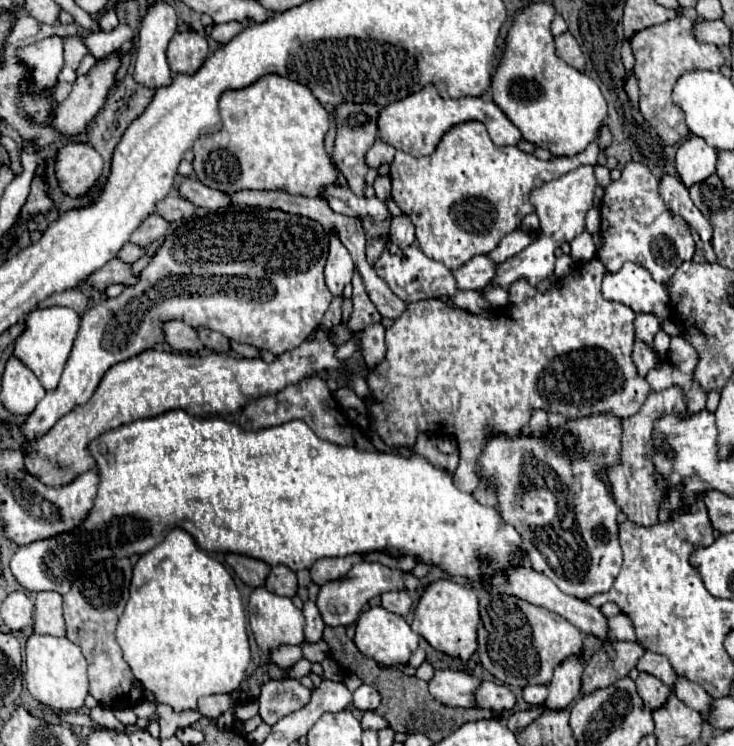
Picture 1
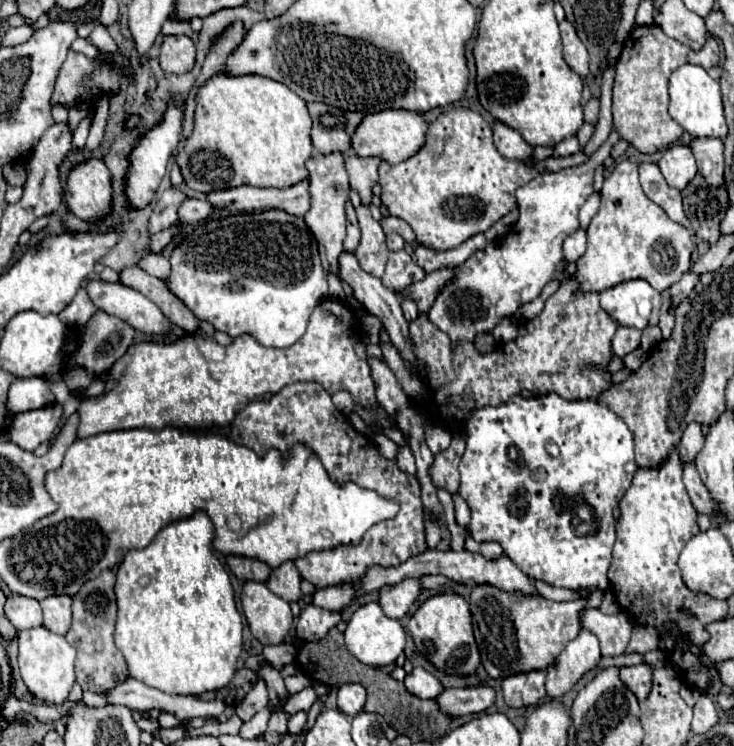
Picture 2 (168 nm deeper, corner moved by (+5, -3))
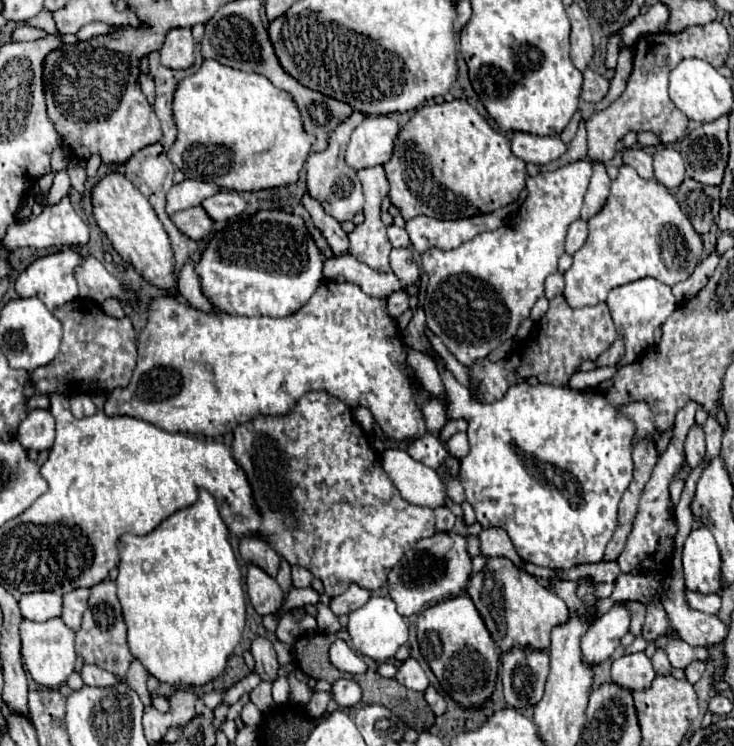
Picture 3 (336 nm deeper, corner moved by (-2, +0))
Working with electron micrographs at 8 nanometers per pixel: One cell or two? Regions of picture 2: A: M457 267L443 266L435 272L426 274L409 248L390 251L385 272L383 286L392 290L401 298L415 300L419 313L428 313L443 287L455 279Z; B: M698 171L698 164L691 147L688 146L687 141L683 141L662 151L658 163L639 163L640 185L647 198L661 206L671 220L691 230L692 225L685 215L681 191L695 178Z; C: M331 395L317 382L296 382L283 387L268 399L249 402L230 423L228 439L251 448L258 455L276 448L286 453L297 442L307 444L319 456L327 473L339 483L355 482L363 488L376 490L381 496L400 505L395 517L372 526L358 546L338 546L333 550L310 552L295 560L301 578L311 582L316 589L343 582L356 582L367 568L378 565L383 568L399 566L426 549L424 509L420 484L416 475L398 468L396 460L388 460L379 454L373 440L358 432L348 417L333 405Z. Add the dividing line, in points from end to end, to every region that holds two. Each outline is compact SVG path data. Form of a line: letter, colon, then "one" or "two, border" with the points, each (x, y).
A: two, border (427, 274), (420, 281), (409, 285), (401, 295)
B: two, border (658, 163), (658, 168), (666, 183), (680, 191)
C: one

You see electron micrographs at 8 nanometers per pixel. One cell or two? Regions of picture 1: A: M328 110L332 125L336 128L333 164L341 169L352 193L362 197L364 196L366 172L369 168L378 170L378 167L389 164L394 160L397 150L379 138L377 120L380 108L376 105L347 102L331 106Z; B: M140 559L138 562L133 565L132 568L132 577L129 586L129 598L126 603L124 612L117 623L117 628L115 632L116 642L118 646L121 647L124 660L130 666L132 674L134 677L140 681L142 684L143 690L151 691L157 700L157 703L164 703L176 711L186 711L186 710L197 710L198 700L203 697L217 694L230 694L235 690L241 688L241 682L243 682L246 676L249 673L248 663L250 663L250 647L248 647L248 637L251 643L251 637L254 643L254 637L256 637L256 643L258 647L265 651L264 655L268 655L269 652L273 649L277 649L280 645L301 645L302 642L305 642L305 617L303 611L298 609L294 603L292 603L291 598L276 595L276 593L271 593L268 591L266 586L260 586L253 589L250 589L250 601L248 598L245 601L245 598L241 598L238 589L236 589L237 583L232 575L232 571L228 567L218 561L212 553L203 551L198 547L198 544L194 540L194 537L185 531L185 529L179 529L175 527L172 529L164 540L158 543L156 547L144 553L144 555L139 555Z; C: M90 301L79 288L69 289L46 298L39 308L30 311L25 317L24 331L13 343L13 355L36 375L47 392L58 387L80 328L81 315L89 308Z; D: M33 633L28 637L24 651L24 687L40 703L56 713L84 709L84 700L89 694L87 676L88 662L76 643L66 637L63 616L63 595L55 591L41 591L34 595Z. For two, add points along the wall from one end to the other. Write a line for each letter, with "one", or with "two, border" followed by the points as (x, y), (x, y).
A: two, border (378, 137), (364, 155), (364, 161), (368, 168)
B: two, border (245, 601), (247, 626), (251, 636)
C: two, border (39, 308), (53, 305), (67, 306), (80, 316)
D: two, border (34, 632), (50, 634), (65, 636)

